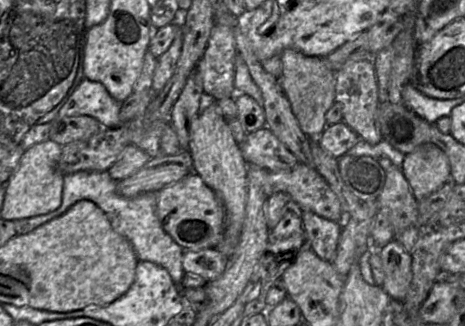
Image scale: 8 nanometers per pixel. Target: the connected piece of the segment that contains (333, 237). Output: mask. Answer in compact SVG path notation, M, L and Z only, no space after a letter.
M301 210L300 217L307 245L321 259L332 262L340 236L340 224L308 210Z

